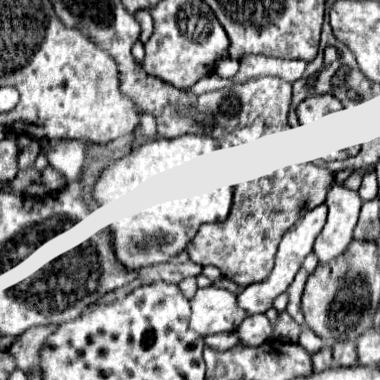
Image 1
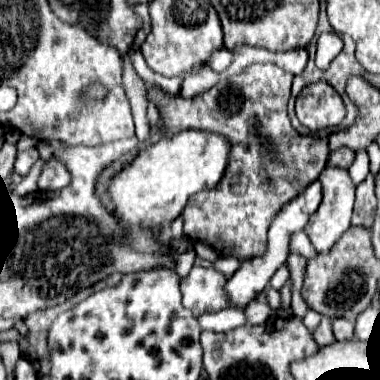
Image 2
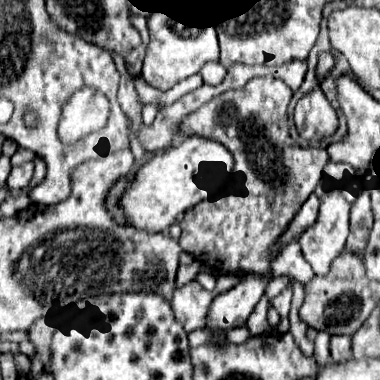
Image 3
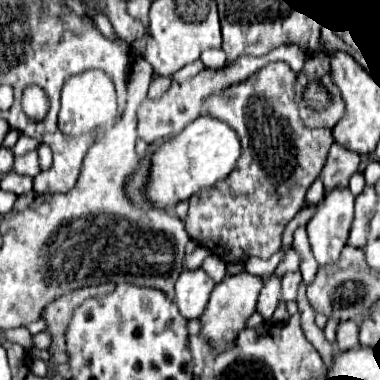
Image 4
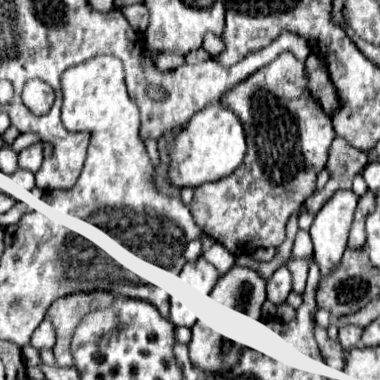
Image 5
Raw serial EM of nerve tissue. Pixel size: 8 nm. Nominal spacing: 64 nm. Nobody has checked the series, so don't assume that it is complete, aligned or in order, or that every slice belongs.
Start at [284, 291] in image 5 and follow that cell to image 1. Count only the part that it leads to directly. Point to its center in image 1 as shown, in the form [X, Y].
[255, 332]

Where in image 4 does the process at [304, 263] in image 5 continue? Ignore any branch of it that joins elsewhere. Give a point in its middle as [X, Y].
[291, 281]

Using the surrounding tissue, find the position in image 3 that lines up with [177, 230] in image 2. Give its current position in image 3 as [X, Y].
[172, 244]

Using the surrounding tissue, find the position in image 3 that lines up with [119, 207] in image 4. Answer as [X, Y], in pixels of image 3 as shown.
[115, 221]

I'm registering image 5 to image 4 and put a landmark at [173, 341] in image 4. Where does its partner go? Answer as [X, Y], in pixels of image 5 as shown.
[170, 348]

